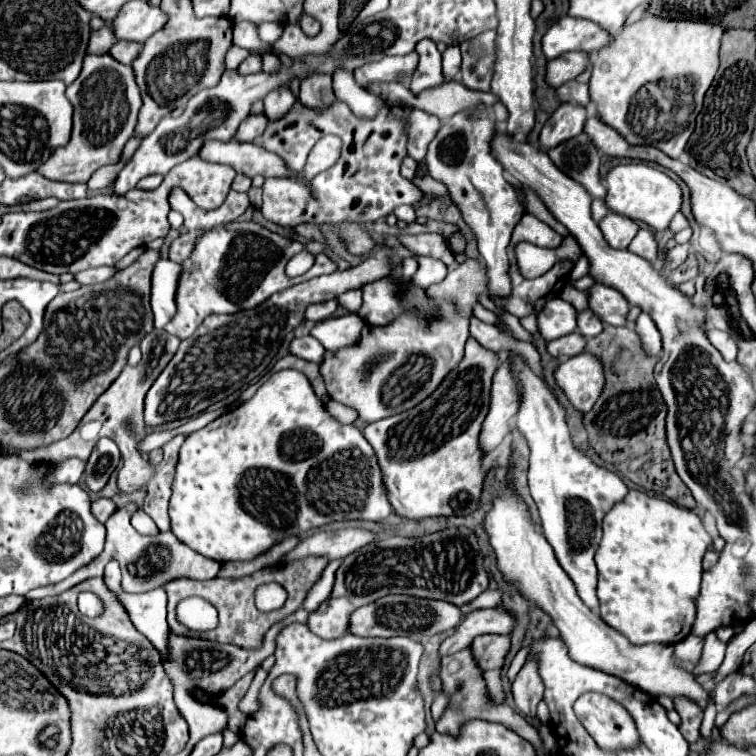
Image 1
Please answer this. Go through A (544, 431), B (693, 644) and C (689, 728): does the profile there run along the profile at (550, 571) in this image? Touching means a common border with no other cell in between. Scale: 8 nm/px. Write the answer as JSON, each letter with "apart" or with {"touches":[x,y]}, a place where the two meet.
{"A":{"touches":[564,570]},"B":{"touches":[677,659]},"C":{"touches":[691,701]}}

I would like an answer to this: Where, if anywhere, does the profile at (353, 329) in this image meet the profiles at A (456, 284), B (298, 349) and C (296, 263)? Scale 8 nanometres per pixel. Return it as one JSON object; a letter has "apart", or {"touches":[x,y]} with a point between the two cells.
{"A":{"touches":[347,344]},"B":{"touches":[317,341]},"C":"apart"}

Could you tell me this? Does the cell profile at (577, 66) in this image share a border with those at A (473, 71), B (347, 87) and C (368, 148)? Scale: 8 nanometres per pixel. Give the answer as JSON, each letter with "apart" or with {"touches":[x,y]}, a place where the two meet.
{"A":"apart","B":"apart","C":"apart"}

